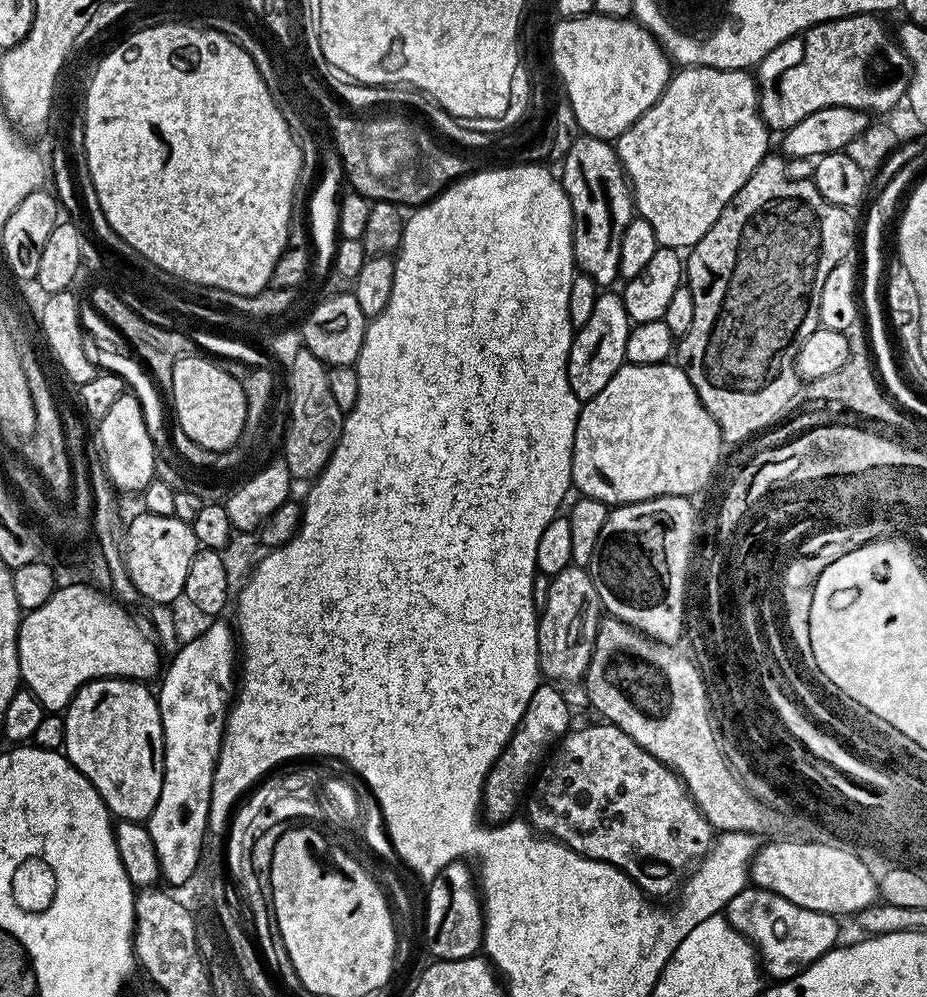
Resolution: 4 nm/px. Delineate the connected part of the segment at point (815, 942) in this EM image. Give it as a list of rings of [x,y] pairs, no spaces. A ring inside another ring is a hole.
[[[749,886],[743,888],[728,903],[726,915],[730,926],[751,940],[762,965],[763,971],[773,977],[773,981],[793,980],[798,973],[806,970],[818,958],[822,958],[831,948],[837,947],[840,928],[837,917],[806,910],[794,906],[786,898],[765,888]]]

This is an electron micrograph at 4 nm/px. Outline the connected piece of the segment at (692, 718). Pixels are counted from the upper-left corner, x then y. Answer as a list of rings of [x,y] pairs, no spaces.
[[[601,619],[590,666],[582,677],[588,700],[607,723],[618,726],[642,750],[680,777],[698,810],[717,833],[759,833],[765,805],[750,794],[749,785],[736,775],[726,759],[714,727],[704,679],[695,663],[678,649],[656,643],[618,619]]]

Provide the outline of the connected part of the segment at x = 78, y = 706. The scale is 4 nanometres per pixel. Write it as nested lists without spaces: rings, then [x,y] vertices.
[[[105,678],[92,680],[72,695],[63,713],[66,738],[63,751],[68,760],[88,779],[104,799],[113,817],[120,820],[147,821],[148,816],[158,806],[158,794],[162,794],[162,774],[164,773],[164,731],[160,717],[160,702],[147,683],[134,680]]]

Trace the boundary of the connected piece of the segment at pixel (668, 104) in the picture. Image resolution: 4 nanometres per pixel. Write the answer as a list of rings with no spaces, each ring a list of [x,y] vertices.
[[[688,66],[692,68],[684,68],[675,73],[672,79],[668,81],[666,90],[658,98],[658,102],[654,102],[654,106],[650,106],[650,110],[646,110],[636,119],[630,127],[627,128],[621,136],[616,137],[614,147],[616,149],[616,157],[620,160],[620,166],[624,169],[624,174],[628,178],[628,183],[632,189],[632,199],[634,201],[635,211],[638,213],[639,219],[650,222],[650,226],[654,226],[654,238],[657,245],[661,248],[674,248],[677,250],[690,250],[699,242],[706,234],[706,230],[710,230],[710,226],[714,226],[714,222],[718,222],[718,218],[722,214],[722,210],[734,198],[734,194],[738,194],[738,190],[742,190],[742,186],[750,178],[750,174],[754,174],[754,170],[763,162],[765,156],[769,155],[768,136],[770,137],[770,129],[760,117],[760,109],[758,107],[758,84],[755,79],[748,77],[749,73],[744,70],[735,72],[723,72],[720,68],[706,68],[703,66]]]

